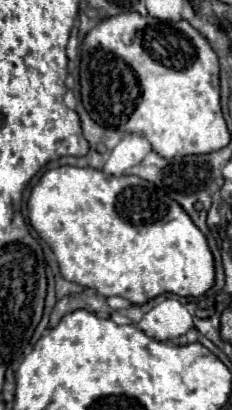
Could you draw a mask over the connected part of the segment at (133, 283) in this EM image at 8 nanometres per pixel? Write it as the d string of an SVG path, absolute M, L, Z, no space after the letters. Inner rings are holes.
M58 166L48 170L38 184L32 188L30 198L28 198L28 218L32 228L38 232L38 236L52 248L58 264L60 264L60 272L66 280L76 282L80 286L86 288L94 288L98 294L102 296L122 296L126 300L130 300L132 304L144 304L160 294L178 294L178 296L202 296L204 292L208 292L214 286L214 258L210 252L210 246L206 242L206 236L196 228L196 224L192 224L192 218L184 212L184 208L180 208L180 204L176 204L176 200L172 200L164 190L156 188L152 182L142 180L138 176L108 176L102 170L96 168L78 168L78 166Z

